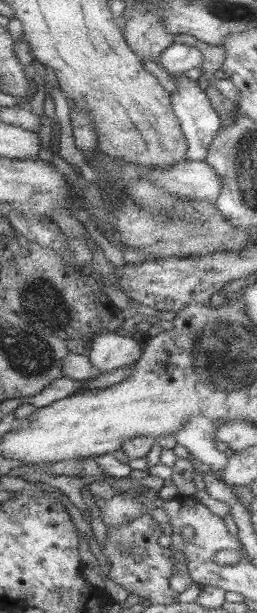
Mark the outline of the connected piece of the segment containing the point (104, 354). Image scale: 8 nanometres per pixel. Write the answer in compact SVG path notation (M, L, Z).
M123 332L97 335L91 343L91 364L103 373L135 363L144 351L141 343Z

